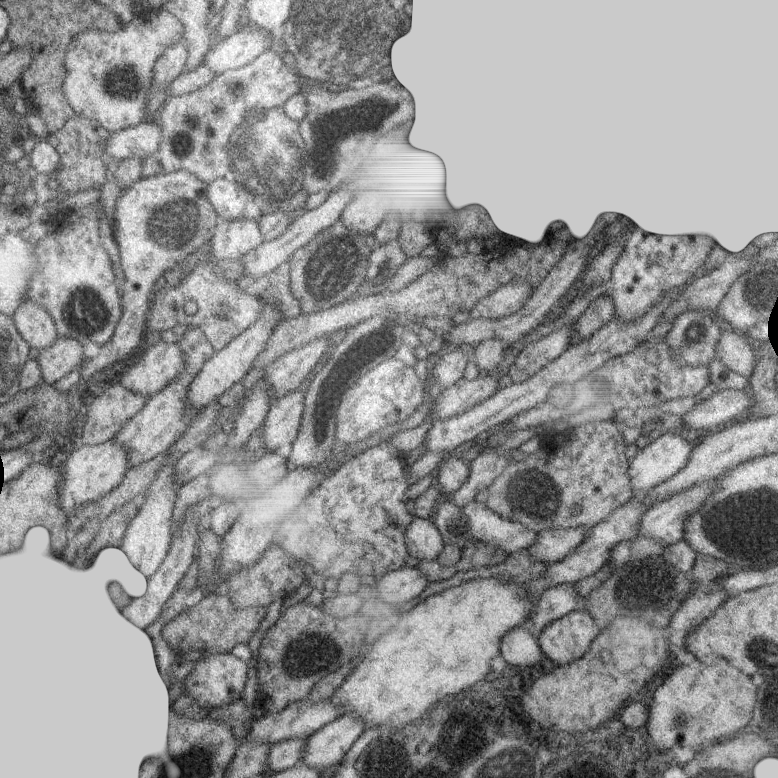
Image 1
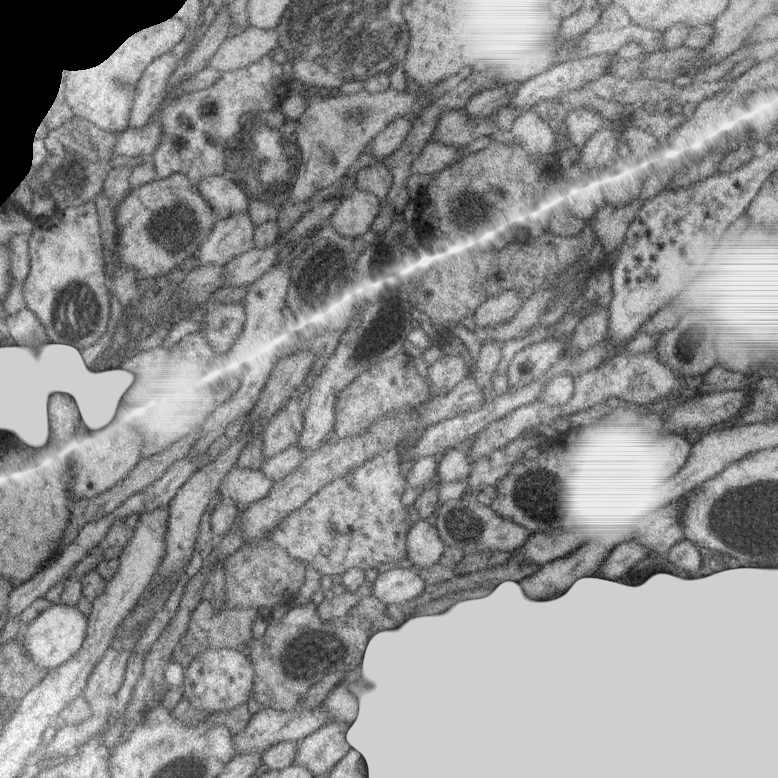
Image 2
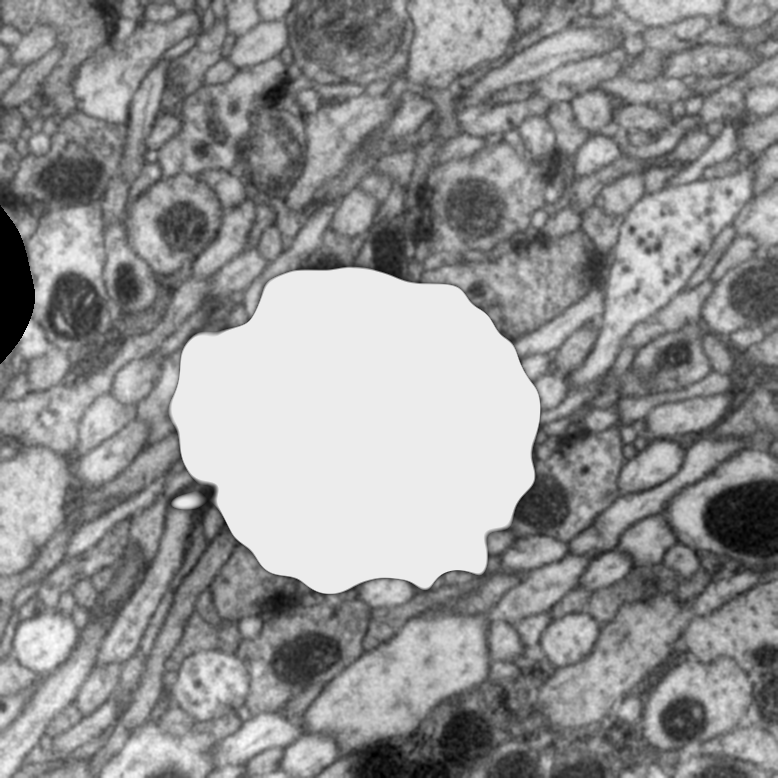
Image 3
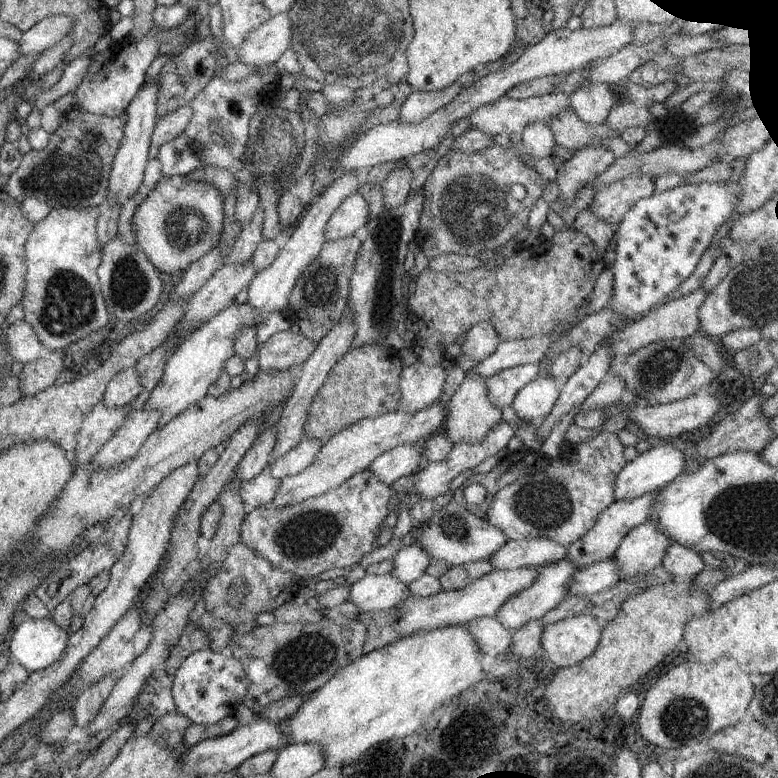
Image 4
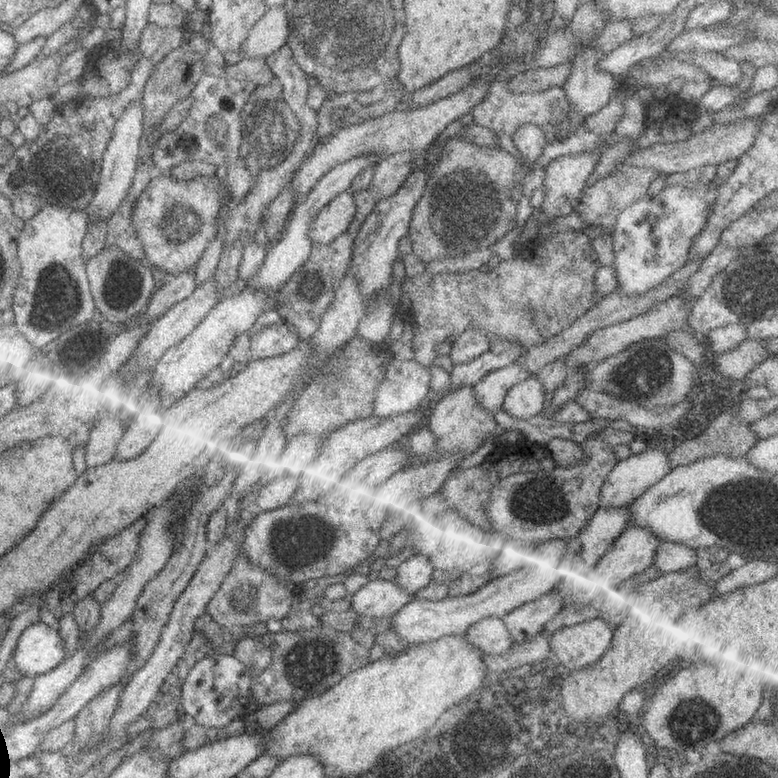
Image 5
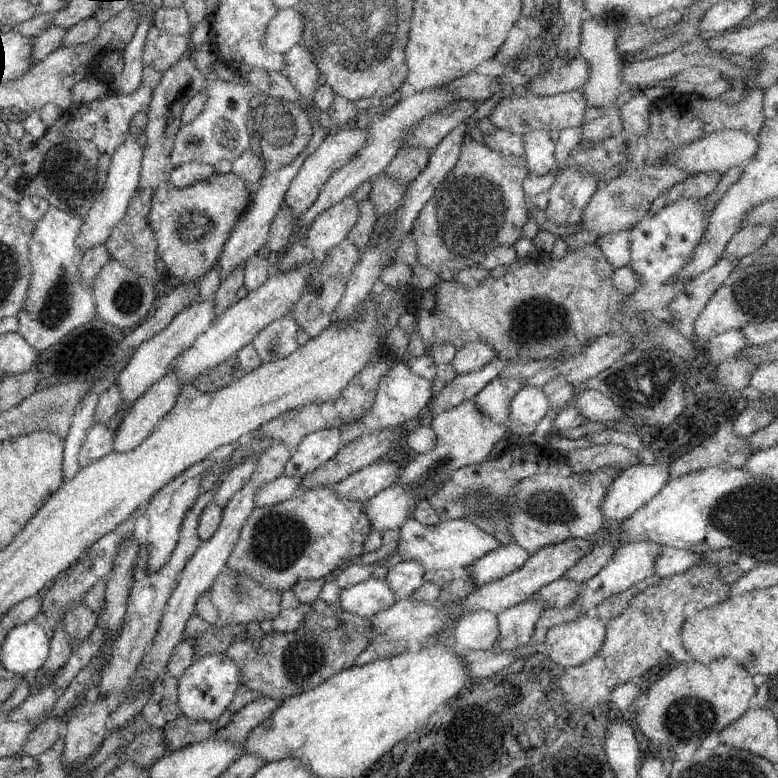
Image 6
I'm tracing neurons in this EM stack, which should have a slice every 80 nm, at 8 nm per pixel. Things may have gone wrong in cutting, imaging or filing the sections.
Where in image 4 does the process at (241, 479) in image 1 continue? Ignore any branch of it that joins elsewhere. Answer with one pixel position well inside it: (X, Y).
(262, 491)

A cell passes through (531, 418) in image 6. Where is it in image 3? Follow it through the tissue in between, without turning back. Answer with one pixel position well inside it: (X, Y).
(546, 393)

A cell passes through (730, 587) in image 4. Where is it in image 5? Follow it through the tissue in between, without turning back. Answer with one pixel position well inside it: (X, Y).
(753, 573)

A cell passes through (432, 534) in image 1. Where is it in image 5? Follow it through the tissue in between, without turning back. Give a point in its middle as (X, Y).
(417, 573)

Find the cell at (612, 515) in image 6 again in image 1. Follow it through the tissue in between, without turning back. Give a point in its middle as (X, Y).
(661, 459)

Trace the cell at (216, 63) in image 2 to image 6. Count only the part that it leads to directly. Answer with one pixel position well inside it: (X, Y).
(286, 29)

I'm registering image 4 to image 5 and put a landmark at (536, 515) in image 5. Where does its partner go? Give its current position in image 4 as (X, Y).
(544, 518)

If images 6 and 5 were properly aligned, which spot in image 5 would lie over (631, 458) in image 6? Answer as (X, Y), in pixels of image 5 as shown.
(623, 455)

